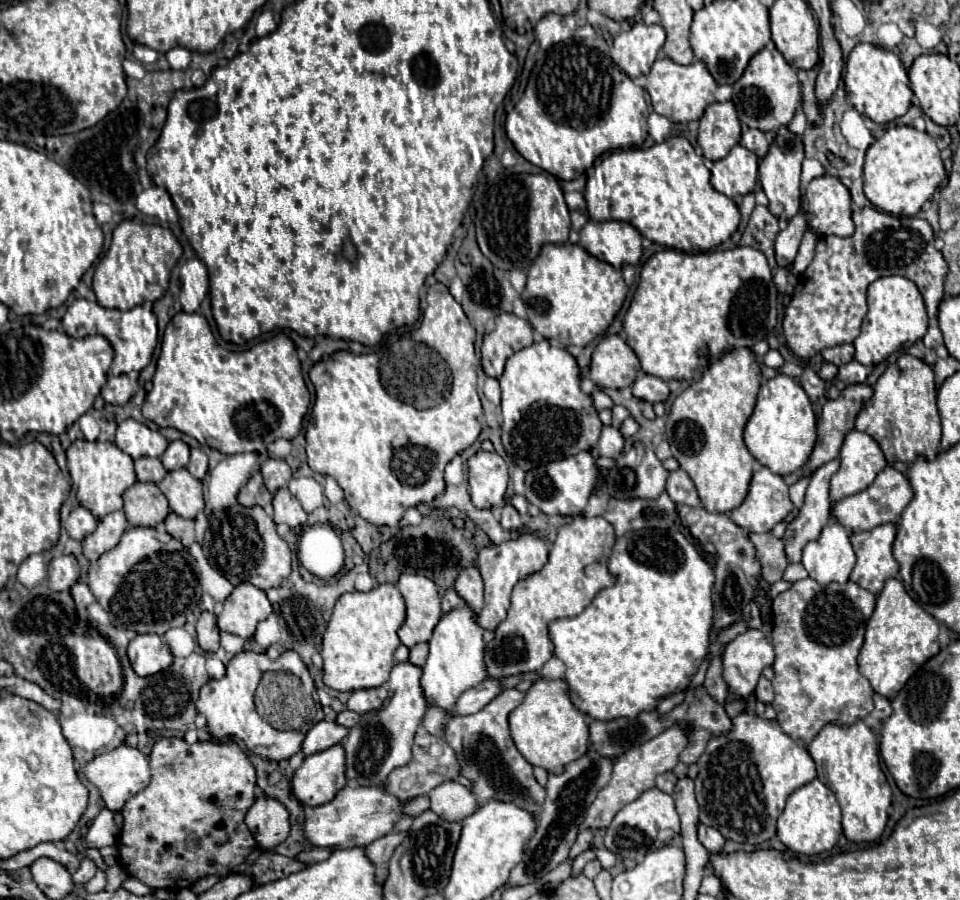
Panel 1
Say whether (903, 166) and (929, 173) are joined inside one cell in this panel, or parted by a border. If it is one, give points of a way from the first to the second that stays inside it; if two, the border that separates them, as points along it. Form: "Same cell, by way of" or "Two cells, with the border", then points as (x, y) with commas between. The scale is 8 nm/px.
Same cell, by way of (929, 171)

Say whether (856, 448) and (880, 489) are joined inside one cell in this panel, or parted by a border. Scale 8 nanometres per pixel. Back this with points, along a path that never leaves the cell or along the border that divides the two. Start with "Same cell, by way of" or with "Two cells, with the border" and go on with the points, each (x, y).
Two cells, with the border (832, 505), (836, 501), (844, 499), (844, 497), (864, 491), (866, 487), (869, 487), (874, 482), (878, 473), (889, 466)

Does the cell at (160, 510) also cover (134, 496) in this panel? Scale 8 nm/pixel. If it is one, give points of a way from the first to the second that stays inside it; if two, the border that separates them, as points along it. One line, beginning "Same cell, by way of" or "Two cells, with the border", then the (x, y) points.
Same cell, by way of (159, 515)

